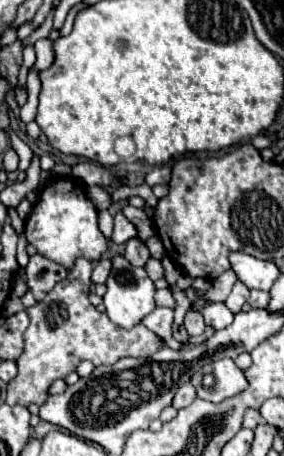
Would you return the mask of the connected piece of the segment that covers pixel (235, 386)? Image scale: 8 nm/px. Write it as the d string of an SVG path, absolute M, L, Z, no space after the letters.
M231 358L205 364L199 372L195 372L195 376L191 376L191 384L197 390L197 398L211 402L221 402L247 388L243 370L237 368Z

